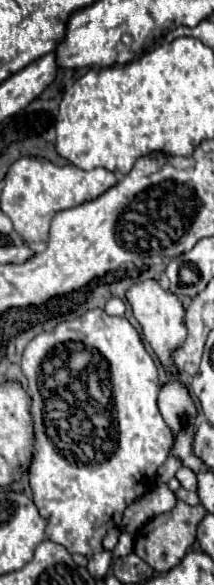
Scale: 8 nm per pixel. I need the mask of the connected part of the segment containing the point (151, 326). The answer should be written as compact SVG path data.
M145 279L141 283L131 285L127 289L125 297L127 297L127 301L129 301L131 309L133 309L135 319L143 327L145 341L153 347L153 351L157 353L159 361L163 365L167 365L171 373L175 373L177 369L173 367L173 363L169 363L169 351L173 351L173 347L179 347L185 341L185 335L187 335L185 319L183 319L185 317L185 309L183 309L181 299L175 293L171 293L169 289L165 289L161 285L161 281L155 281L155 279Z

